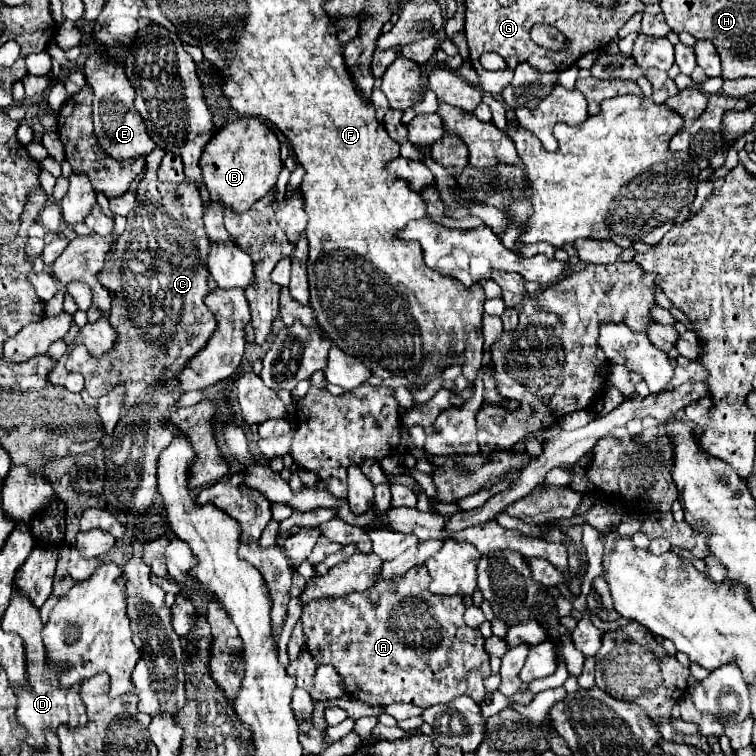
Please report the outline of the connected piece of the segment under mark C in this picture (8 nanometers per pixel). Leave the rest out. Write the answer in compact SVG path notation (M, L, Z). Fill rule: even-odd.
M156 148L146 156L146 168L142 182L136 186L138 204L128 214L124 234L116 240L112 252L108 252L106 266L96 276L104 288L112 294L110 324L120 332L120 340L112 352L104 356L90 356L84 345L76 345L68 354L66 368L80 372L86 380L86 390L92 398L104 396L116 384L126 386L124 404L130 408L136 396L148 386L156 386L164 372L180 370L182 360L188 360L188 348L196 340L196 352L204 348L216 320L206 308L204 298L208 288L208 244L210 238L204 232L202 222L202 198L196 184L160 184L156 170L164 150ZM194 186L194 202L186 196L186 190Z

